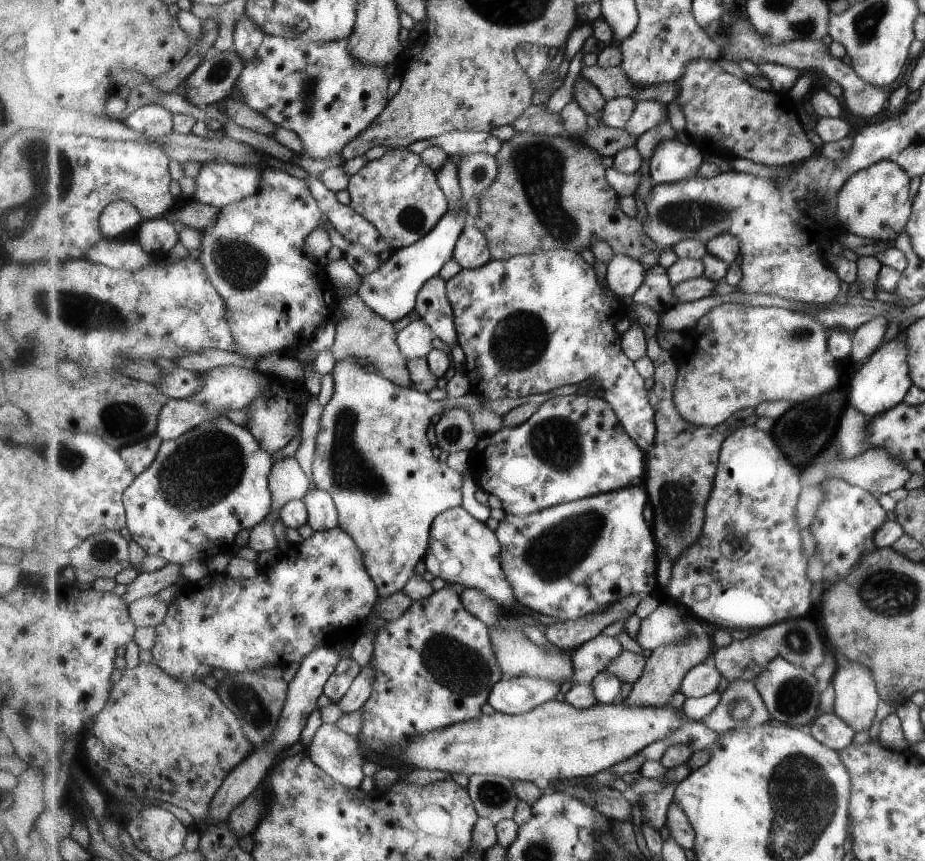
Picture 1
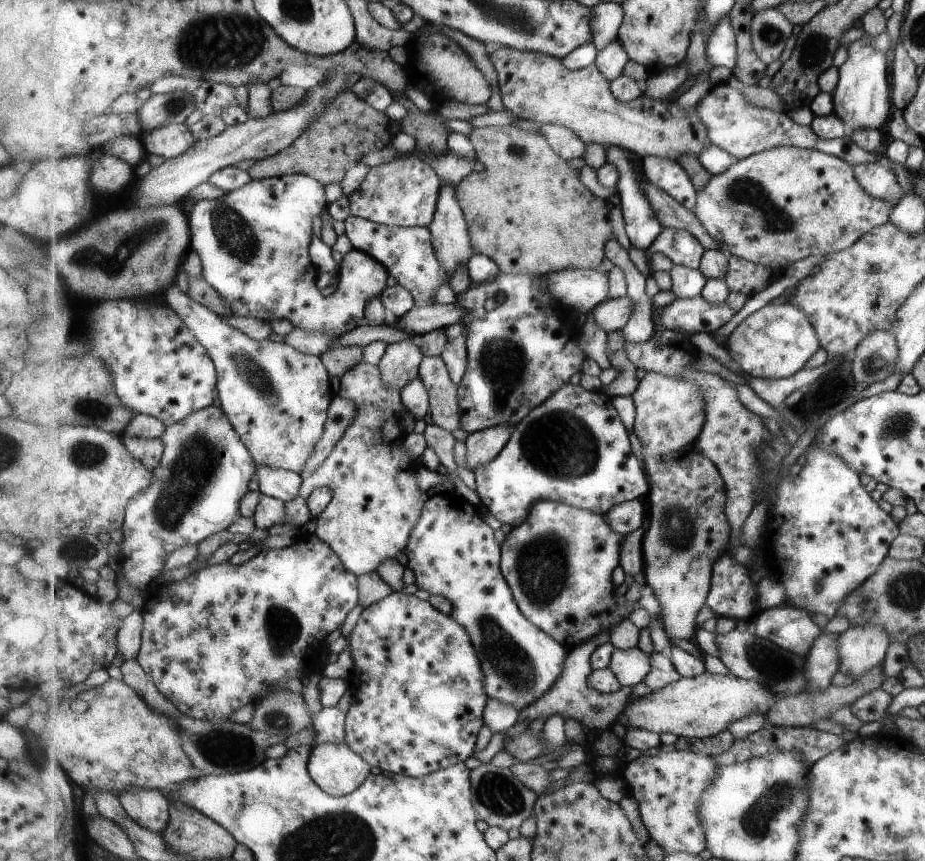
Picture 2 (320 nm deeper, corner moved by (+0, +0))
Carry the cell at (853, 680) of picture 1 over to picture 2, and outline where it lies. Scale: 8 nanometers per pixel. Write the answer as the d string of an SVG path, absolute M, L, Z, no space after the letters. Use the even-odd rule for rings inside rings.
M850 625L840 636L840 672L858 679L867 670L883 662L887 646L890 644L888 634L879 625Z

